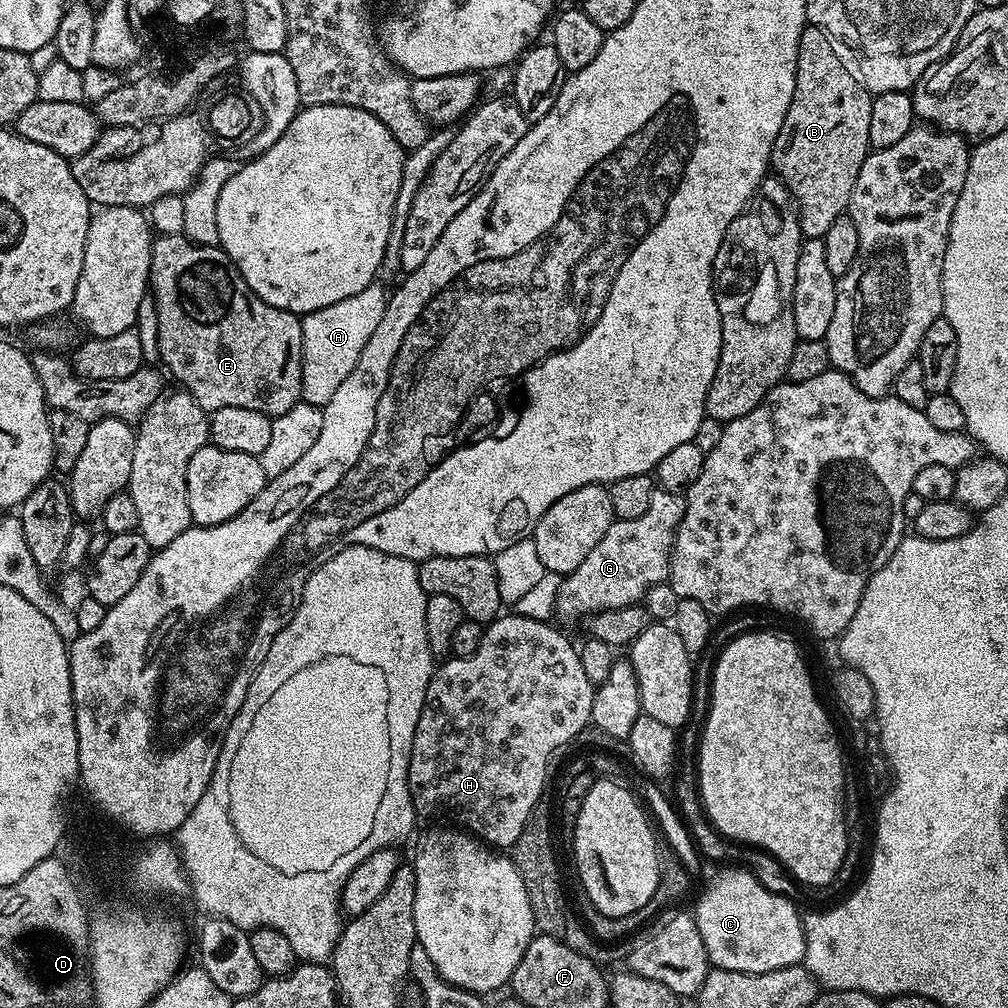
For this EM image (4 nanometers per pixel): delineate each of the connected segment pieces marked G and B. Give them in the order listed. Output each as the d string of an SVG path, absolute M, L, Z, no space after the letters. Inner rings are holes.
M653 491L650 506L646 514L629 520L613 519L610 530L602 534L602 542L586 554L586 562L578 566L578 570L567 573L560 584L560 593L556 596L556 608L568 616L584 616L595 614L611 608L625 608L643 601L648 588L655 584L665 583L668 579L668 566L672 555L672 541L676 538L676 527L684 517L684 496L680 492Z
M804 27L798 38L794 98L790 102L790 110L786 110L782 130L778 130L778 138L774 138L770 161L771 171L787 186L800 214L801 237L821 239L826 230L830 230L834 218L847 213L858 170L862 170L862 162L870 151L872 97L873 93L867 92L861 84L854 82L854 78L850 78L850 74L846 74L846 66L842 66L838 54L834 54L828 35L820 28Z

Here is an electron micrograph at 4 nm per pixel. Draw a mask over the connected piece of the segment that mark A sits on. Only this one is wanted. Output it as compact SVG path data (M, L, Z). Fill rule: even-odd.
M373 282L366 290L358 290L358 294L350 294L350 298L334 302L334 306L322 306L322 310L309 312L301 319L304 353L300 394L303 403L323 406L334 398L338 386L342 386L350 370L358 366L366 342L370 342L374 330L378 330L378 322L382 322L382 314L386 314L388 297L380 282Z

